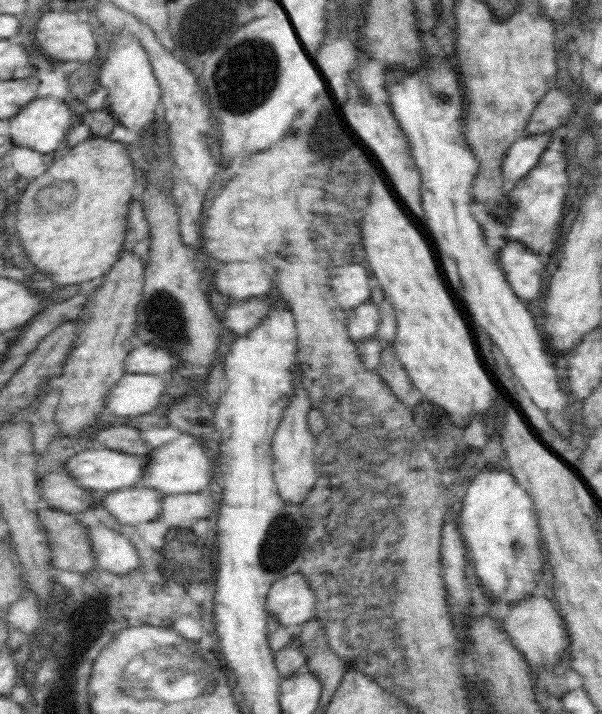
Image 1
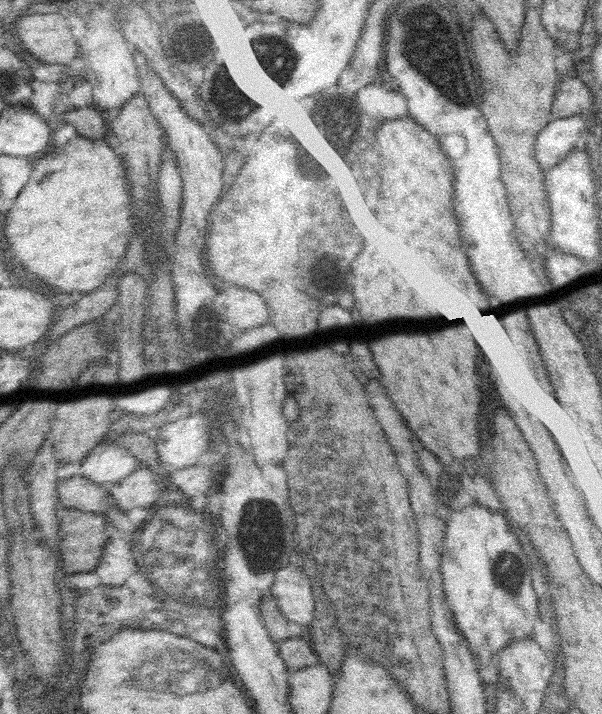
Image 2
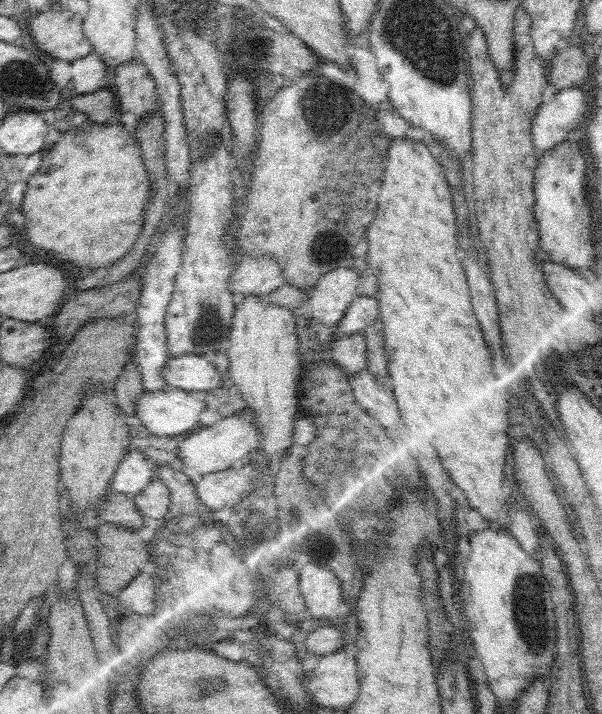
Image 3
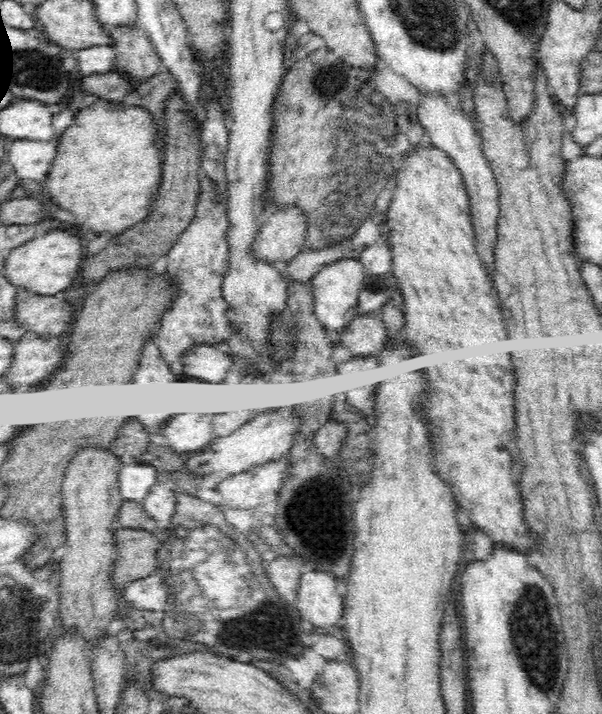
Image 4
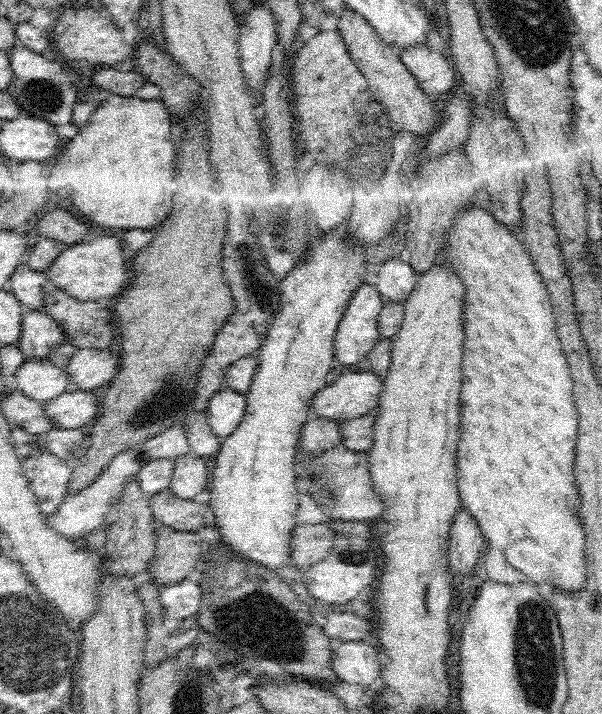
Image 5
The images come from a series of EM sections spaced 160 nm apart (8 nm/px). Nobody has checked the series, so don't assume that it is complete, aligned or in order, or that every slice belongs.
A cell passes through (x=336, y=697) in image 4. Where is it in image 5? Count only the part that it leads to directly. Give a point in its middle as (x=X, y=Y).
(x=356, y=663)

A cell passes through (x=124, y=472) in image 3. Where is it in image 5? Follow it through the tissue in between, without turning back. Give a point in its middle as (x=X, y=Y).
(x=155, y=476)

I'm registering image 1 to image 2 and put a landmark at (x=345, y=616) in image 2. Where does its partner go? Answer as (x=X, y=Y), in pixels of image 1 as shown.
(x=347, y=606)

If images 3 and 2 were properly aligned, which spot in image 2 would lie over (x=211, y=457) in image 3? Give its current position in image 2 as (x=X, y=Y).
(x=203, y=435)

